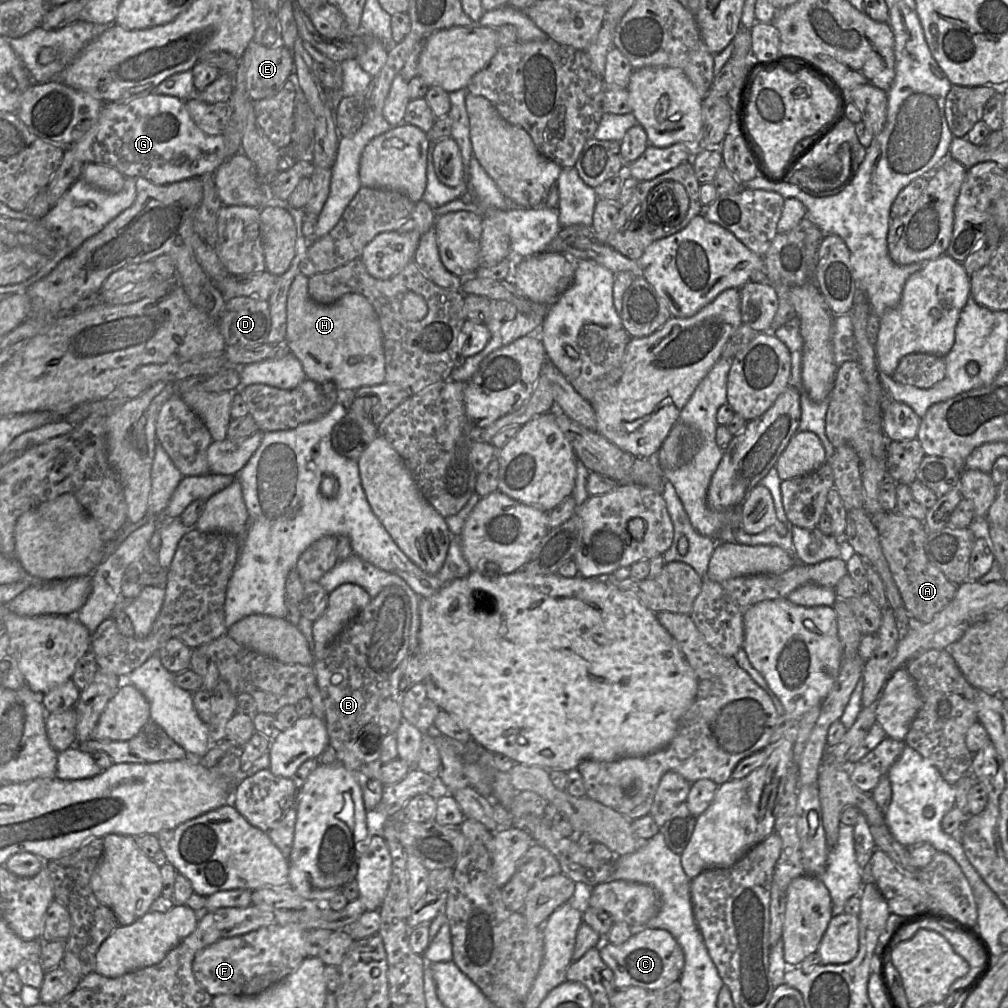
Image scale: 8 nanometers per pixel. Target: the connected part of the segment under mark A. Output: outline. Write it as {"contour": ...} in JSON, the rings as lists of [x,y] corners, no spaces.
{"contour":[[[884,511],[874,520],[882,552],[888,562],[893,579],[900,591],[910,616],[921,623],[929,623],[954,598],[957,585],[933,565],[924,550],[927,531],[922,521],[894,511]]]}

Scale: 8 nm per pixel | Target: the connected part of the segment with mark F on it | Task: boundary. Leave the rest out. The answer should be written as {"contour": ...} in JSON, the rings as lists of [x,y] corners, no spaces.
{"contour":[[[270,925],[221,939],[198,952],[193,961],[197,981],[212,996],[256,995],[293,973],[308,957],[304,930],[297,925]]]}

